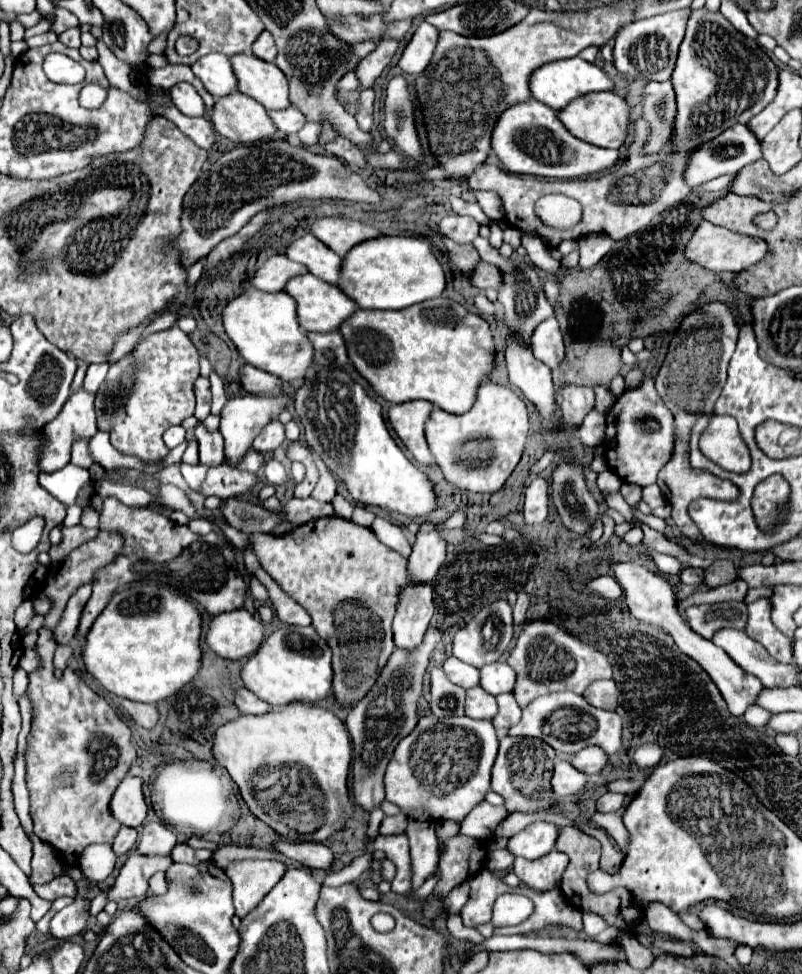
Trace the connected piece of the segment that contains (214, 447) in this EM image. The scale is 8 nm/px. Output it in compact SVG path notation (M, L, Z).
M195 426L195 438L199 442L199 460L207 468L215 468L227 462L223 454L223 436L219 432L207 432L205 426Z

